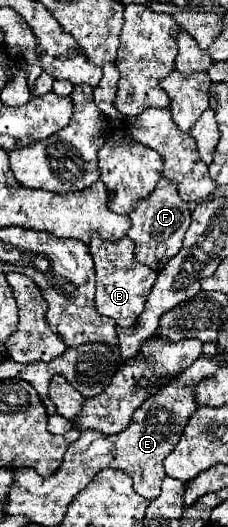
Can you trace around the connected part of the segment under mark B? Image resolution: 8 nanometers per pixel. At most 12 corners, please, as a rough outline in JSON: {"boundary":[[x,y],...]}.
{"boundary":[[134,241],[88,247],[98,311],[132,327],[156,273],[134,259]]}

